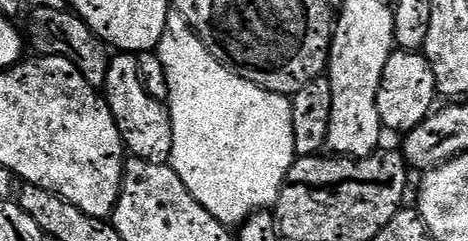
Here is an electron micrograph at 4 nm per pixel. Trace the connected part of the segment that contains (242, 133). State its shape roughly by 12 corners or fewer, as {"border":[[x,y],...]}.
{"border":[[172,17],[160,44],[172,153],[220,222],[273,208],[291,100]]}

